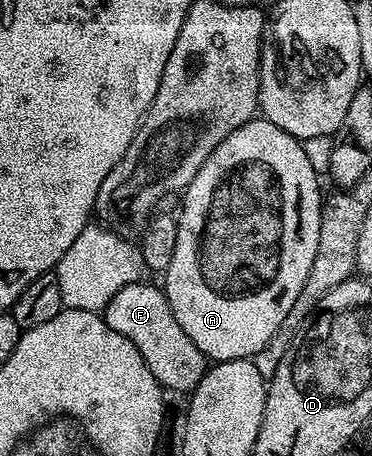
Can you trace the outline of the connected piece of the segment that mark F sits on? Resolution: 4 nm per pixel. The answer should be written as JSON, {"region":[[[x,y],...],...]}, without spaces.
{"region":[[[142,281],[119,289],[119,293],[115,293],[106,305],[103,318],[111,329],[115,329],[115,333],[123,333],[123,337],[139,349],[147,369],[151,369],[155,381],[166,392],[191,393],[199,381],[203,381],[207,370],[205,354],[199,345],[195,345],[195,341],[191,341],[191,337],[187,337],[187,333],[183,333],[179,321],[175,321],[175,313],[171,313],[164,290],[158,284],[156,287],[153,283]]]}

